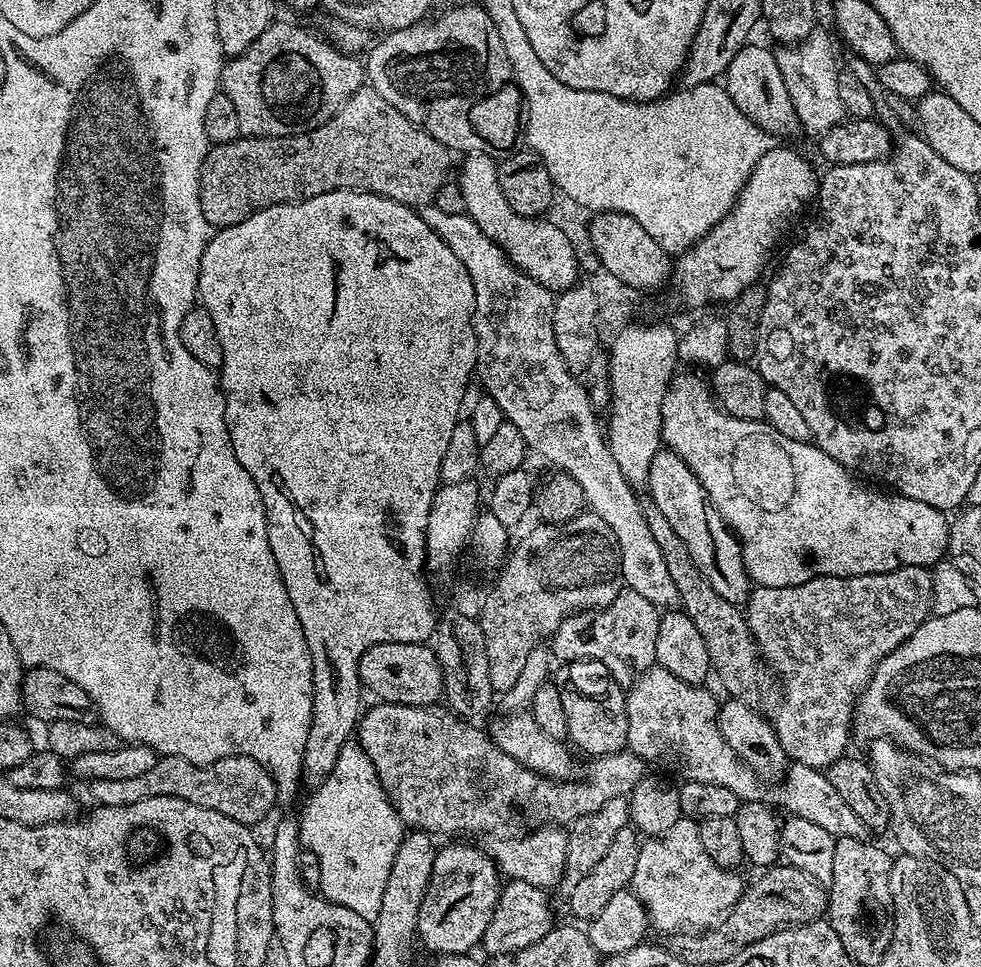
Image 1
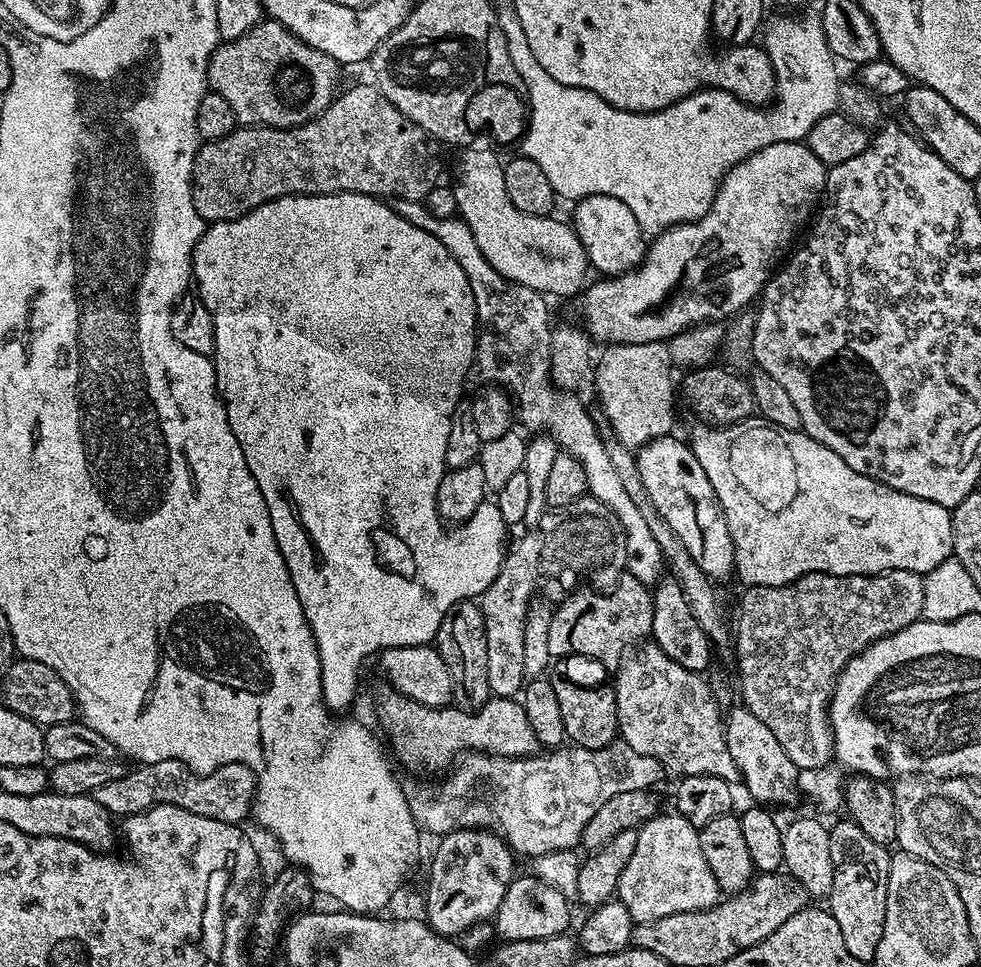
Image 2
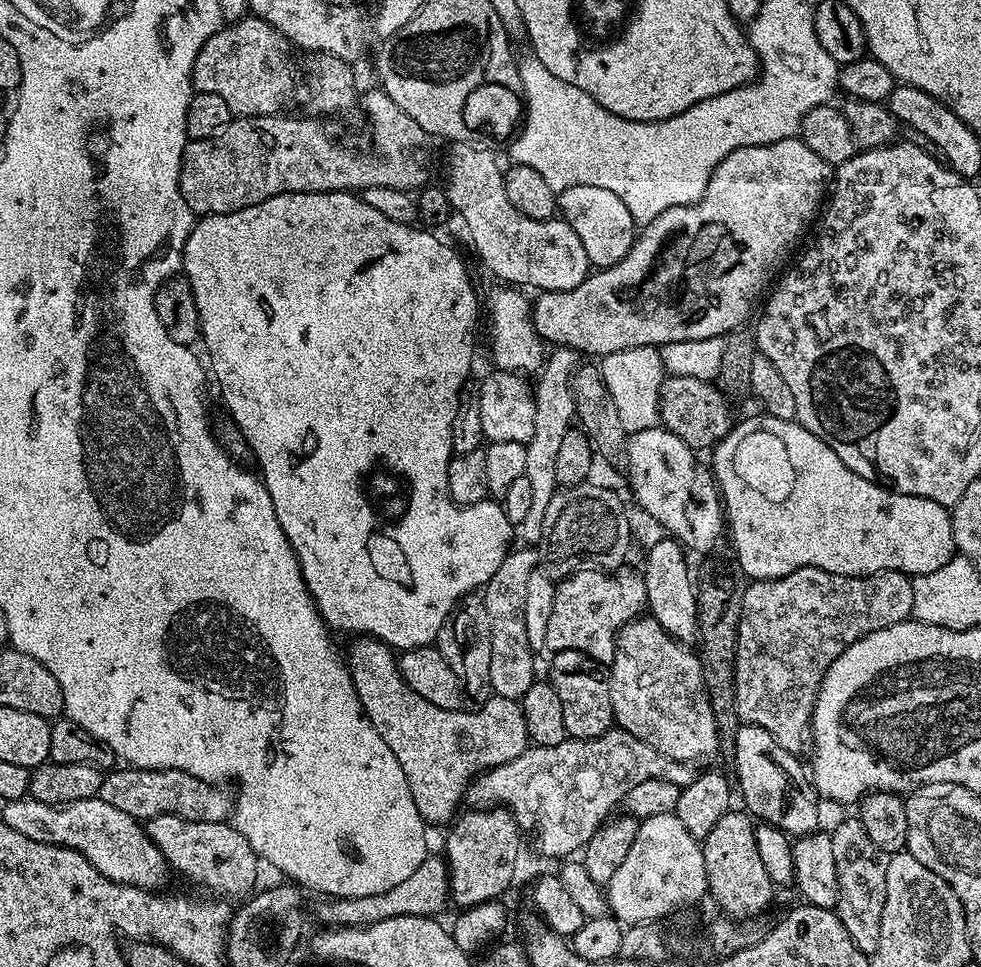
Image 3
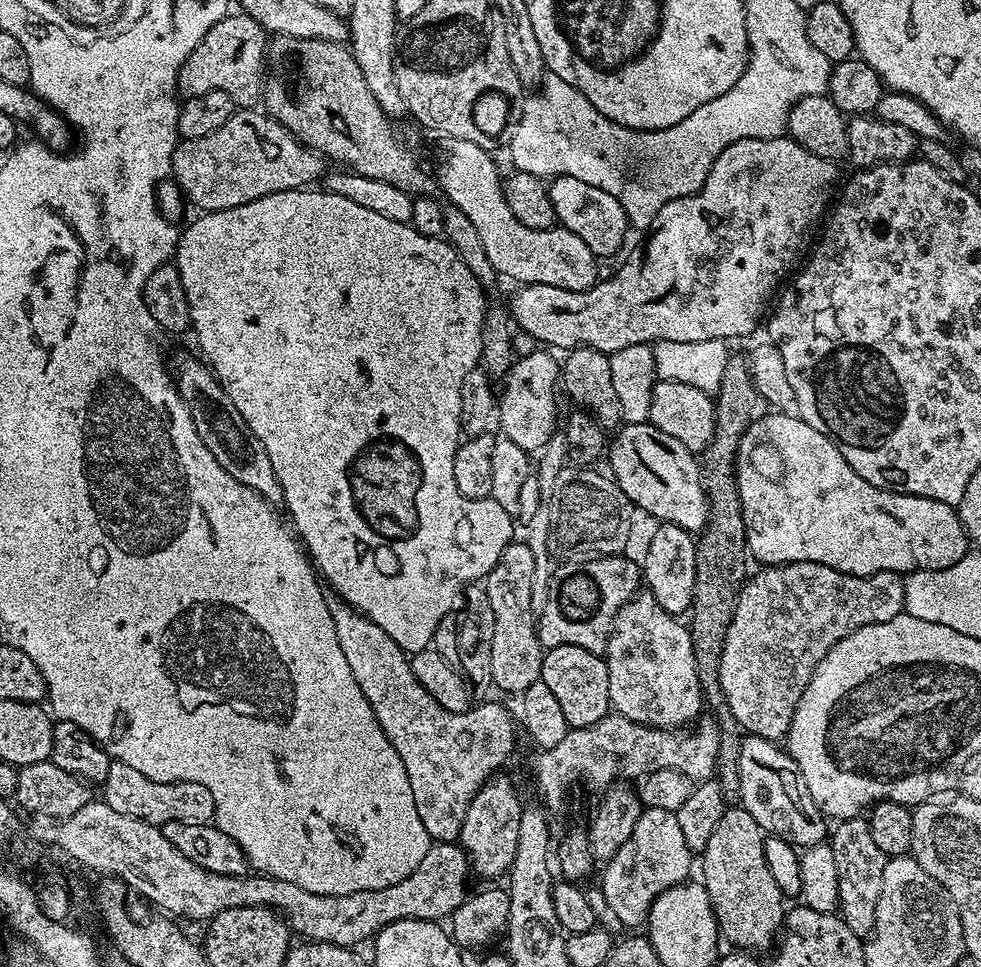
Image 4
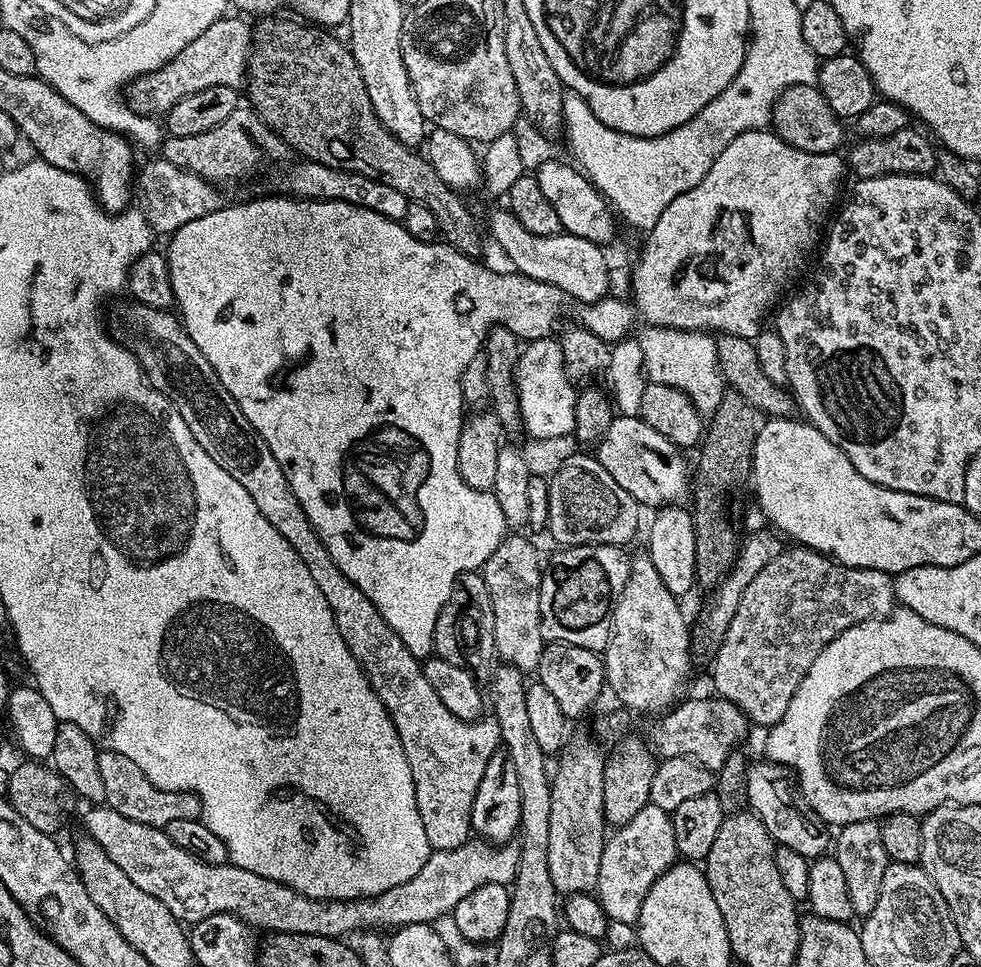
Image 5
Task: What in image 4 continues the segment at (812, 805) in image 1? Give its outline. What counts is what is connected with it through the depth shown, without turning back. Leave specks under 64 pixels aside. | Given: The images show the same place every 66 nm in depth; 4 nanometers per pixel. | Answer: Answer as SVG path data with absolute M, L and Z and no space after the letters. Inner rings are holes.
M648 590L637 591L632 599L620 607L612 623L612 633L608 636L606 653L610 674L610 705L615 715L625 716L639 724L649 724L652 728L669 730L683 729L701 719L700 708L702 712L705 703L698 686L692 634L687 623L679 622L675 615L668 613L658 604L656 597Z

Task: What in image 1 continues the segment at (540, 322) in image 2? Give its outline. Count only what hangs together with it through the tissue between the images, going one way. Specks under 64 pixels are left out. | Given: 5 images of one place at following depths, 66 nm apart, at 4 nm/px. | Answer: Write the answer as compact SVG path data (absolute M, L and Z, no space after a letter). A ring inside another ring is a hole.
M435 204L419 209L418 213L426 226L434 230L457 255L458 262L466 267L466 272L474 283L475 316L472 325L476 344L475 375L485 389L483 391L496 402L503 419L517 426L534 454L536 452L554 464L555 469L566 472L582 487L587 509L602 518L602 522L606 522L615 534L616 545L619 546L621 581L625 587L654 602L659 608L675 607L679 603L676 586L670 579L662 553L648 529L643 507L634 496L635 489L622 474L614 454L610 453L602 422L600 424L596 418L598 412L589 400L587 387L581 381L579 384L575 373L569 370L557 352L553 326L555 295L509 263L504 251L486 238L486 234L483 234L467 213L445 214Z

